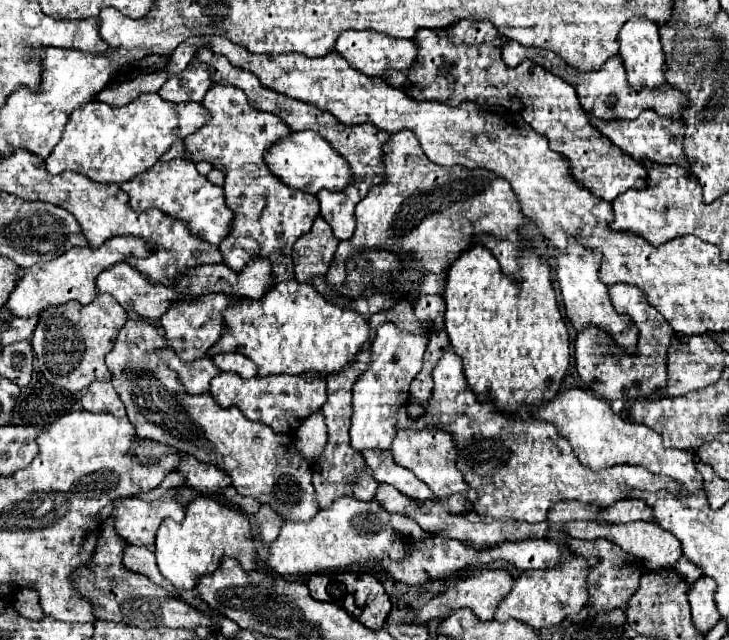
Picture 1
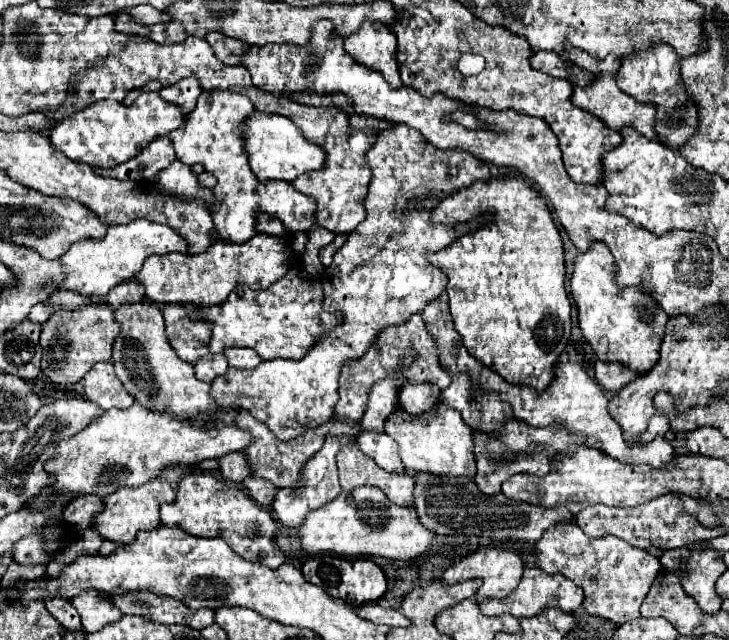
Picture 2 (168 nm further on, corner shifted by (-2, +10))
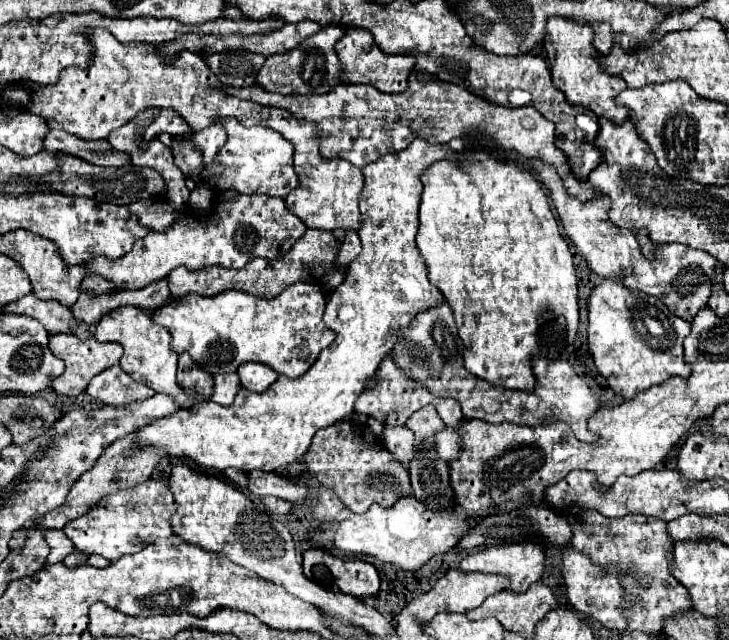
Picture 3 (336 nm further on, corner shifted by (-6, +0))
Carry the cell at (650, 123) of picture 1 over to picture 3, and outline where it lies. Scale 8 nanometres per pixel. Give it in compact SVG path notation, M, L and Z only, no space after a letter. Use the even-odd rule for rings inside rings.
M553 16L553 18L547 20L547 26L545 26L545 52L547 52L549 66L551 66L553 84L567 96L567 102L579 104L579 106L587 106L599 118L607 118L607 120L611 120L615 124L625 122L629 118L629 110L623 108L623 106L617 106L615 104L615 98L621 91L627 88L627 84L620 76L611 76L611 74L607 74L599 66L599 60L593 56L593 50L595 48L591 44L591 40L593 40L593 28L589 24L579 24L579 22L561 18L561 16Z

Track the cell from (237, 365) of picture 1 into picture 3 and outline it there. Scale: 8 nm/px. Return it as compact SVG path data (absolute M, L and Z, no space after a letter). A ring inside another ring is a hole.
M253 362L243 364L237 370L237 374L241 378L241 386L251 390L251 392L263 392L263 390L267 390L279 378L279 374L275 370L271 370L269 366L253 364Z

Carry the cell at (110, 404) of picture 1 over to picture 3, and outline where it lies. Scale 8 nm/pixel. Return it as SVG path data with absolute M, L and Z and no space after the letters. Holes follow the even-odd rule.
M111 366L89 382L87 394L101 400L103 404L123 406L127 402L151 398L155 392L149 386L135 382L131 376L127 376L121 366Z

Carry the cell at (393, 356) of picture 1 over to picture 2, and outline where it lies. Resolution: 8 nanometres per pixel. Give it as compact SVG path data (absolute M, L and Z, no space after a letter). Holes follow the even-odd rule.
M407 348L407 354L399 360L397 368L371 386L369 402L361 418L361 432L385 432L387 418L399 410L399 378L411 368L417 358L419 356L415 348Z

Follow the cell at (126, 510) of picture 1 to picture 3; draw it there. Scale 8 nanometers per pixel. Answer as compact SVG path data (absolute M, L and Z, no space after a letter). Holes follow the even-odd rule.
M147 480L147 484L103 496L99 506L93 506L93 510L87 510L81 518L67 522L63 532L79 552L99 554L109 562L115 562L125 554L143 550L147 544L153 544L159 538L169 538L173 534L169 520L175 514L175 506L175 498L167 484L159 480Z

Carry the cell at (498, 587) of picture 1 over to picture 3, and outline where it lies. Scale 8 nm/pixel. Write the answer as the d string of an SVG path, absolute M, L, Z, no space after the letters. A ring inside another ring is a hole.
M511 542L511 544L499 544L499 546L487 546L479 550L473 556L467 556L461 560L461 570L465 572L499 572L511 578L509 588L513 592L525 592L533 582L541 580L545 566L545 548L541 542Z

